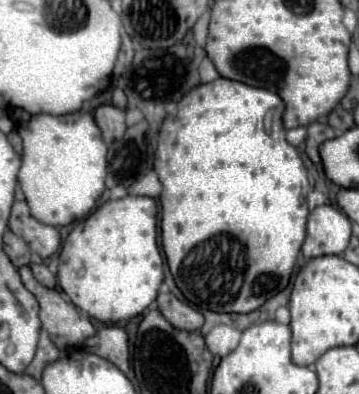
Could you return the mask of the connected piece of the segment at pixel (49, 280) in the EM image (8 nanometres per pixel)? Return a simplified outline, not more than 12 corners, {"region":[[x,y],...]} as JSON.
{"region":[[31,265],[41,285],[55,289],[55,275],[45,265]]}

